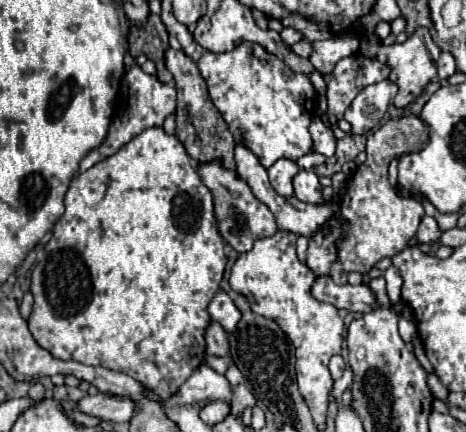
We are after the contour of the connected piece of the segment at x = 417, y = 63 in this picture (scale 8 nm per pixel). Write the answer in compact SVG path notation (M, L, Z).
M415 27L415 33L409 35L409 39L405 43L393 43L389 47L379 49L379 59L391 67L391 81L399 87L399 91L393 99L395 107L405 107L419 97L423 87L437 75L435 65L437 65L439 55L441 55L441 51L435 45L429 29L425 29L425 27Z

